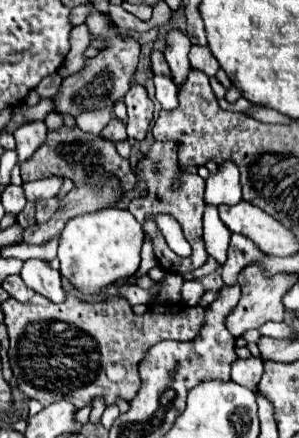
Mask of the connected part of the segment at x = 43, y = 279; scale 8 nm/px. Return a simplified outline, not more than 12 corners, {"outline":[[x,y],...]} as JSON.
{"outline":[[24,261],[20,275],[50,301],[64,299],[60,271],[48,261]]}

